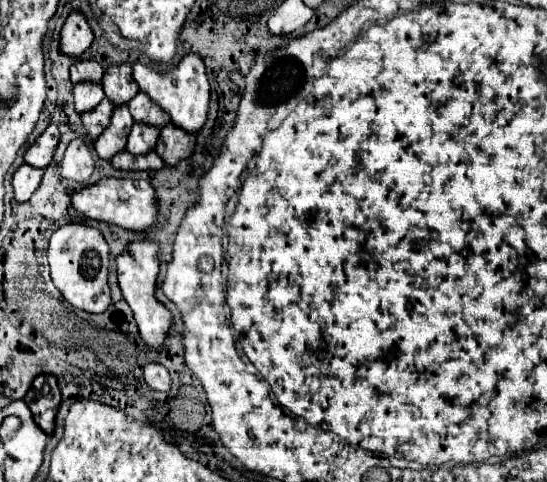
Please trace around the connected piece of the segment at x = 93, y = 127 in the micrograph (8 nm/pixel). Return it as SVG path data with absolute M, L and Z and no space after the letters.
M104 98L102 104L96 106L92 112L84 112L84 114L82 114L84 128L90 132L92 138L100 136L100 132L104 132L104 128L110 124L112 110L114 110L114 104L112 104L108 98Z

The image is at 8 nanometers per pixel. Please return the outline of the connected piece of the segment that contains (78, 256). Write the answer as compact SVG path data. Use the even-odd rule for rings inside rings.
M68 224L58 228L50 238L48 248L48 262L50 262L50 276L60 294L78 310L90 314L102 314L110 306L110 288L108 288L108 260L110 250L100 234L100 230L84 224Z

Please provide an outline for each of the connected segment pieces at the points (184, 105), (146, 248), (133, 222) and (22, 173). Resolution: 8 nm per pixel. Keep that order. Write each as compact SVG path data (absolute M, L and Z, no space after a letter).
M186 54L178 62L176 68L170 72L160 72L154 70L142 62L134 62L134 80L138 82L140 90L148 94L160 108L164 108L176 126L180 126L186 132L196 132L204 126L206 116L208 116L208 100L210 100L210 84L206 78L206 68L204 62L198 54Z
M140 238L134 240L118 258L118 284L122 290L124 300L130 304L140 336L142 340L152 346L152 348L160 348L166 340L168 328L172 326L172 314L156 300L154 290L156 290L156 278L158 278L158 242L152 242L150 238Z
M100 178L96 184L84 186L80 190L74 190L72 194L72 206L82 212L86 218L104 220L108 224L116 224L134 232L148 230L156 224L156 200L154 200L154 188L148 180L126 180L126 178Z
M22 164L22 166L14 172L14 178L12 178L12 186L14 186L16 200L18 200L18 202L30 200L30 196L36 192L36 188L38 188L40 182L42 182L42 176L44 176L44 170L42 170L42 168L34 168L34 166Z

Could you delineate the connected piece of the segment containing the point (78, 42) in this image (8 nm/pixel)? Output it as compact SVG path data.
M78 10L70 12L60 34L60 50L68 56L80 56L86 48L90 48L92 40L94 32L88 26L86 16Z

